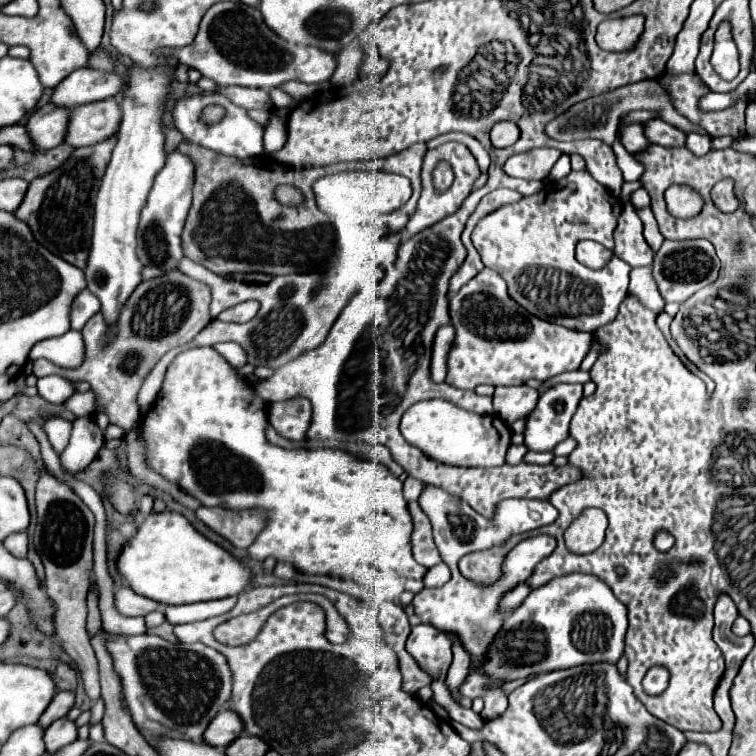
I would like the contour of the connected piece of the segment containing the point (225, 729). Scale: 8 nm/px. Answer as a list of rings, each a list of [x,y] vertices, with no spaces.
[[[225,710],[225,712],[219,712],[211,724],[207,726],[207,730],[203,732],[203,740],[209,744],[209,746],[217,746],[217,748],[227,748],[243,730],[243,724],[241,724],[241,718],[231,712],[231,710]]]

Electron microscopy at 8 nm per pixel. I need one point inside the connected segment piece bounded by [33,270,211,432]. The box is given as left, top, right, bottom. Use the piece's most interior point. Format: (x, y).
(170, 310)

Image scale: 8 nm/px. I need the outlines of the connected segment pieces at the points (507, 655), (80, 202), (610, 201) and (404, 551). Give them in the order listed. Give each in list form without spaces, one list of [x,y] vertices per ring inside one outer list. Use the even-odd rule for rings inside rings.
[[[567,574],[561,578],[553,578],[549,584],[533,590],[517,610],[505,616],[501,630],[479,662],[479,670],[489,680],[527,680],[543,672],[575,668],[581,664],[617,664],[623,656],[625,632],[627,608],[617,600],[617,596],[613,596],[613,590],[609,586],[593,574]]]
[[[117,134],[109,136],[99,144],[75,148],[59,168],[29,182],[25,200],[19,204],[15,212],[17,218],[25,220],[31,226],[39,244],[43,244],[49,252],[61,256],[63,260],[71,262],[81,270],[85,268],[89,258],[89,244],[93,230],[93,212],[83,210],[87,204],[93,204],[93,198],[101,184],[101,176],[105,174],[105,168],[109,164],[109,156],[111,150],[115,148],[115,142]]]
[[[571,172],[563,180],[547,182],[541,192],[521,198],[515,204],[501,206],[481,218],[471,234],[471,240],[481,254],[483,264],[493,268],[507,282],[509,296],[527,312],[565,328],[595,332],[597,328],[615,320],[619,306],[627,296],[631,266],[619,258],[611,258],[611,262],[601,270],[585,268],[575,260],[575,246],[581,240],[595,240],[605,248],[613,248],[613,230],[617,226],[619,214],[621,202],[607,188],[595,182],[589,172]]]
[[[213,346],[185,350],[171,362],[171,366],[165,374],[165,380],[163,380],[163,388],[161,388],[153,408],[149,408],[149,412],[143,416],[141,430],[143,430],[143,440],[145,440],[145,462],[151,470],[161,474],[167,482],[177,484],[183,492],[191,494],[203,506],[219,506],[219,508],[229,508],[229,510],[263,510],[267,514],[267,524],[247,550],[251,560],[263,562],[265,558],[271,556],[277,562],[291,564],[295,570],[299,570],[303,574],[321,574],[321,576],[329,574],[329,576],[353,580],[363,586],[373,586],[375,580],[381,580],[385,576],[395,576],[397,584],[405,584],[407,580],[423,580],[423,576],[427,574],[427,568],[417,564],[411,556],[409,536],[413,532],[413,522],[411,522],[407,502],[401,492],[403,482],[399,478],[395,478],[383,464],[371,462],[371,460],[359,460],[343,450],[283,450],[283,448],[271,446],[265,438],[267,414],[269,414],[269,402],[261,400],[261,396],[257,396],[253,392],[253,386]]]

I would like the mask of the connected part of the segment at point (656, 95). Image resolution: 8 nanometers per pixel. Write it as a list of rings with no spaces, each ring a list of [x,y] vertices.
[[[649,78],[649,80],[639,80],[637,84],[627,84],[609,92],[603,92],[599,96],[587,98],[585,102],[579,102],[575,106],[571,106],[565,114],[557,116],[555,120],[551,120],[547,124],[547,134],[555,140],[581,140],[581,138],[599,138],[607,144],[613,142],[615,138],[615,128],[617,128],[617,120],[633,110],[649,110],[649,112],[657,112],[657,116],[661,120],[665,120],[667,124],[673,124],[675,128],[681,128],[683,132],[701,132],[703,136],[709,136],[705,132],[705,128],[697,128],[697,124],[693,124],[691,120],[687,120],[685,116],[681,116],[677,112],[677,108],[673,108],[673,102],[669,100],[669,94],[665,92],[665,88],[661,88],[659,78]]]

